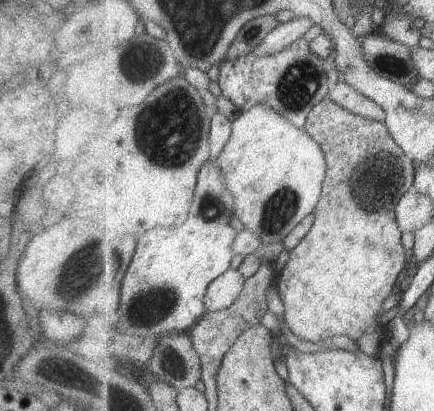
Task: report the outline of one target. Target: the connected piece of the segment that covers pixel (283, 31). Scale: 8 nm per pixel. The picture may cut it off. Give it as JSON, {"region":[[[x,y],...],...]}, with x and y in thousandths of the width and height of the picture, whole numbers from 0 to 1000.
{"region":[[[675,41],[664,54],[647,54],[629,75],[606,95],[606,105],[592,119],[583,119],[588,139],[615,139],[624,129],[638,129],[650,119],[661,119],[680,100],[703,88],[703,80],[726,61],[717,41]]]}

